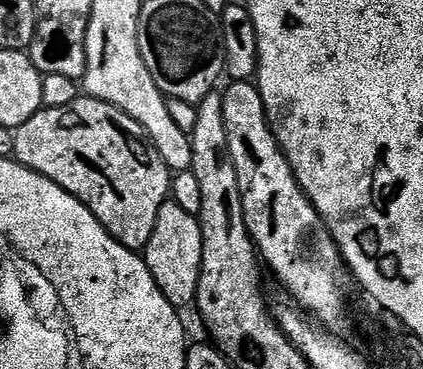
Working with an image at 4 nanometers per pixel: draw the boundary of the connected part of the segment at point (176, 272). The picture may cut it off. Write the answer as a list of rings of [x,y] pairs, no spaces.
[[[172,201],[165,203],[160,209],[160,217],[156,217],[156,229],[152,229],[144,258],[160,293],[164,293],[173,307],[185,309],[194,303],[196,289],[200,285],[203,253],[204,237],[197,215],[187,213]]]

